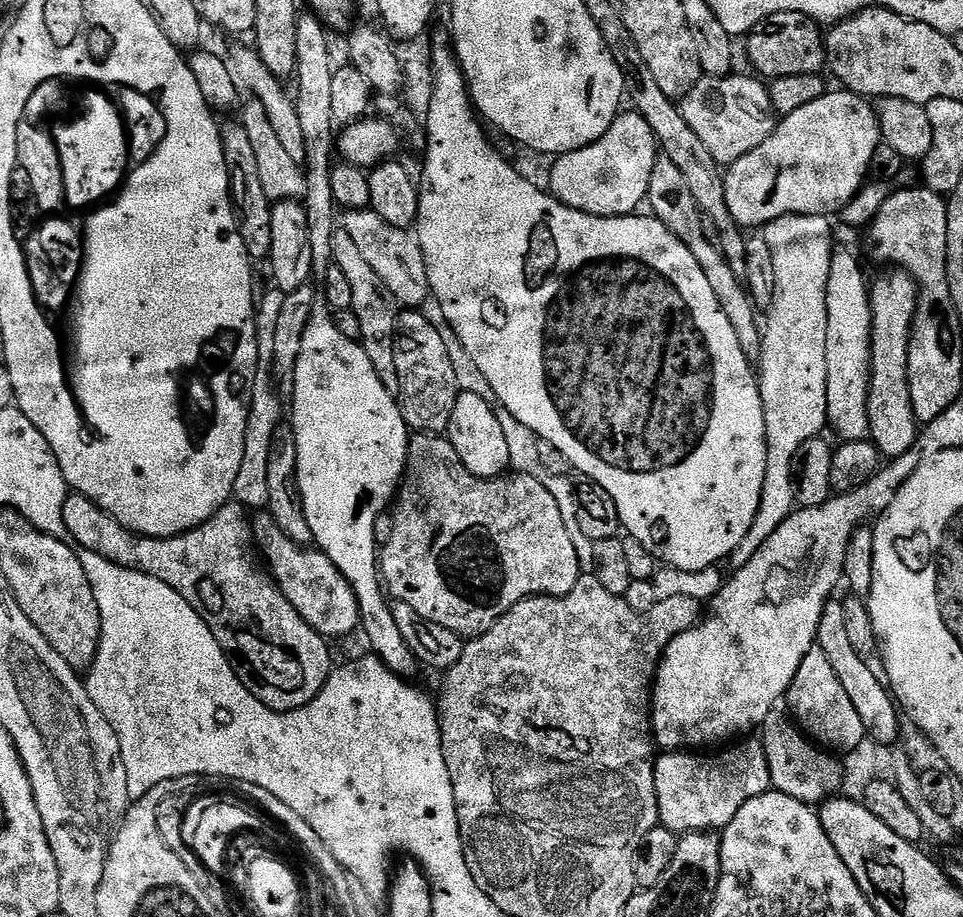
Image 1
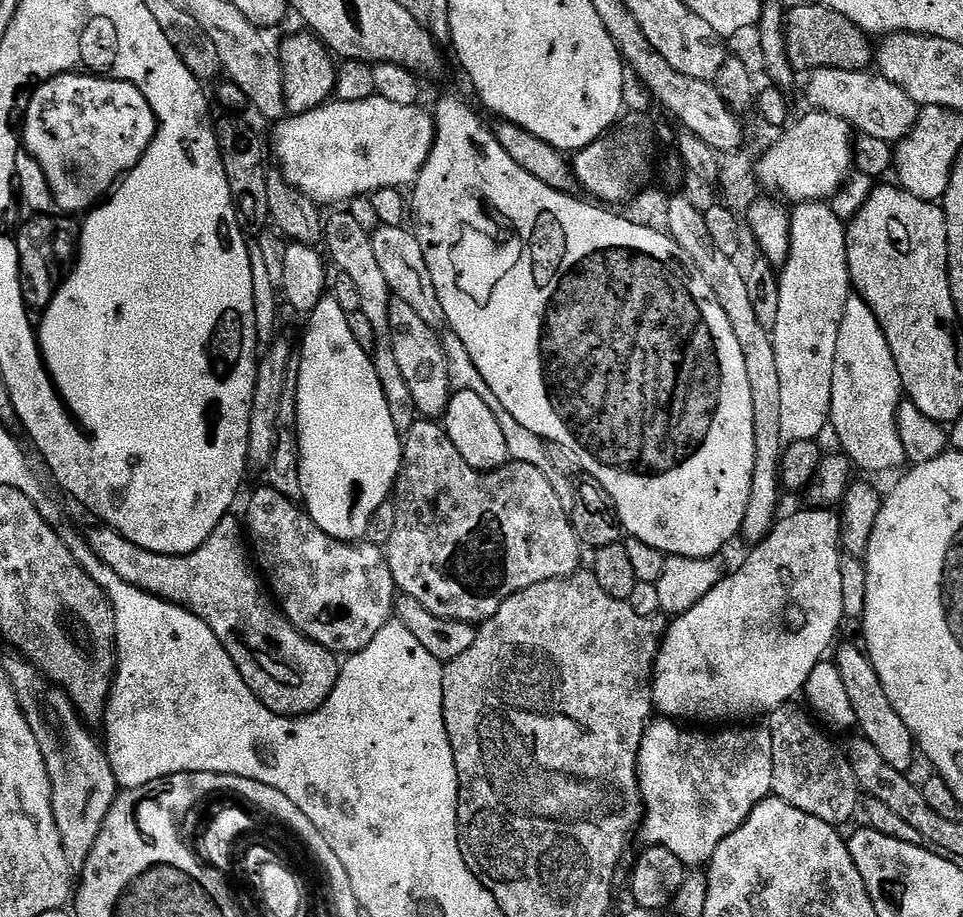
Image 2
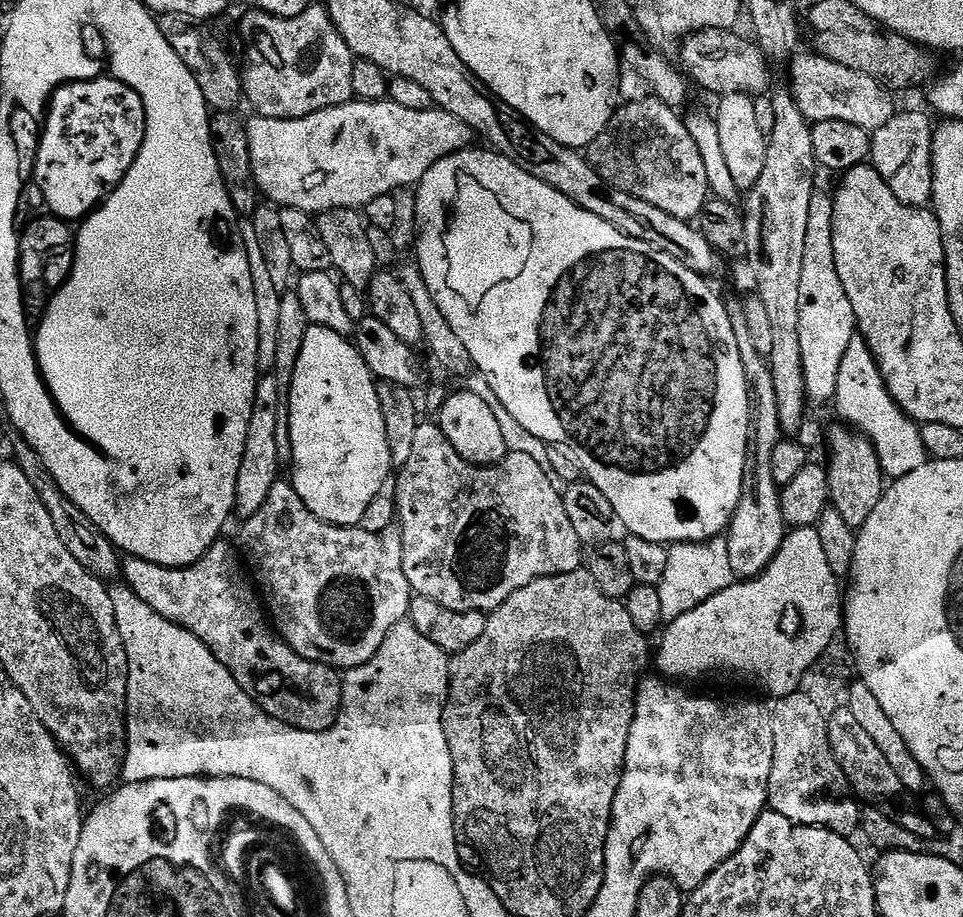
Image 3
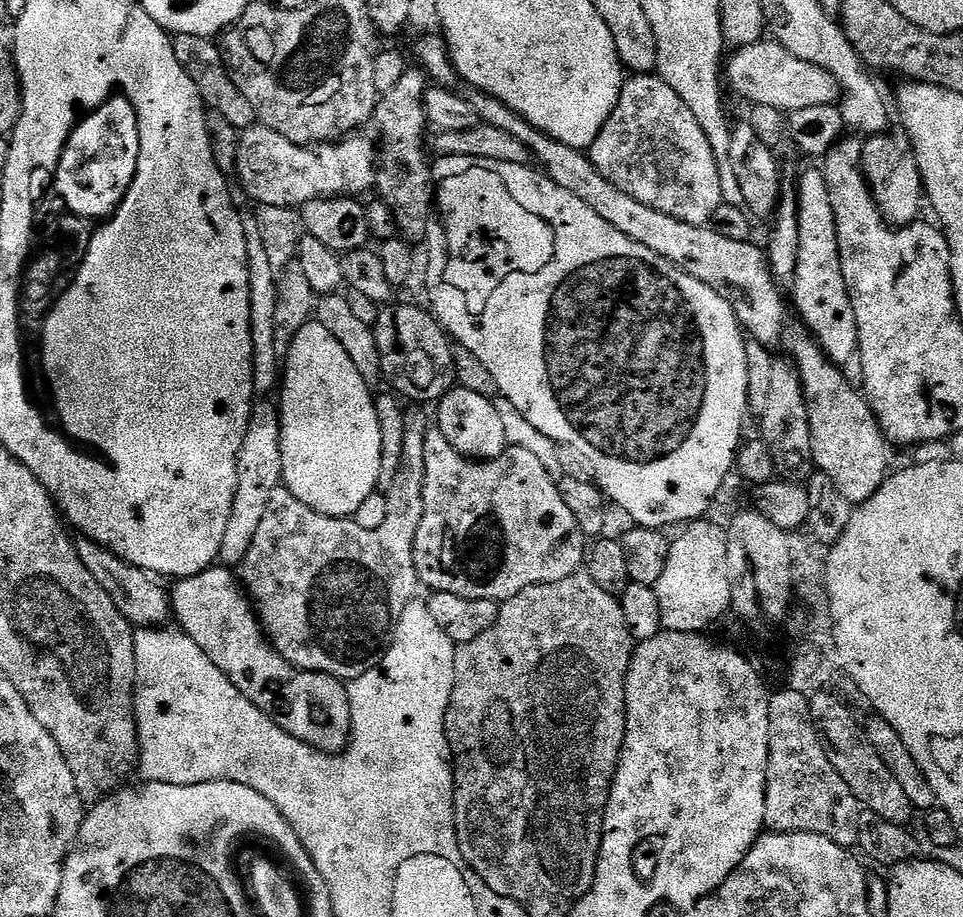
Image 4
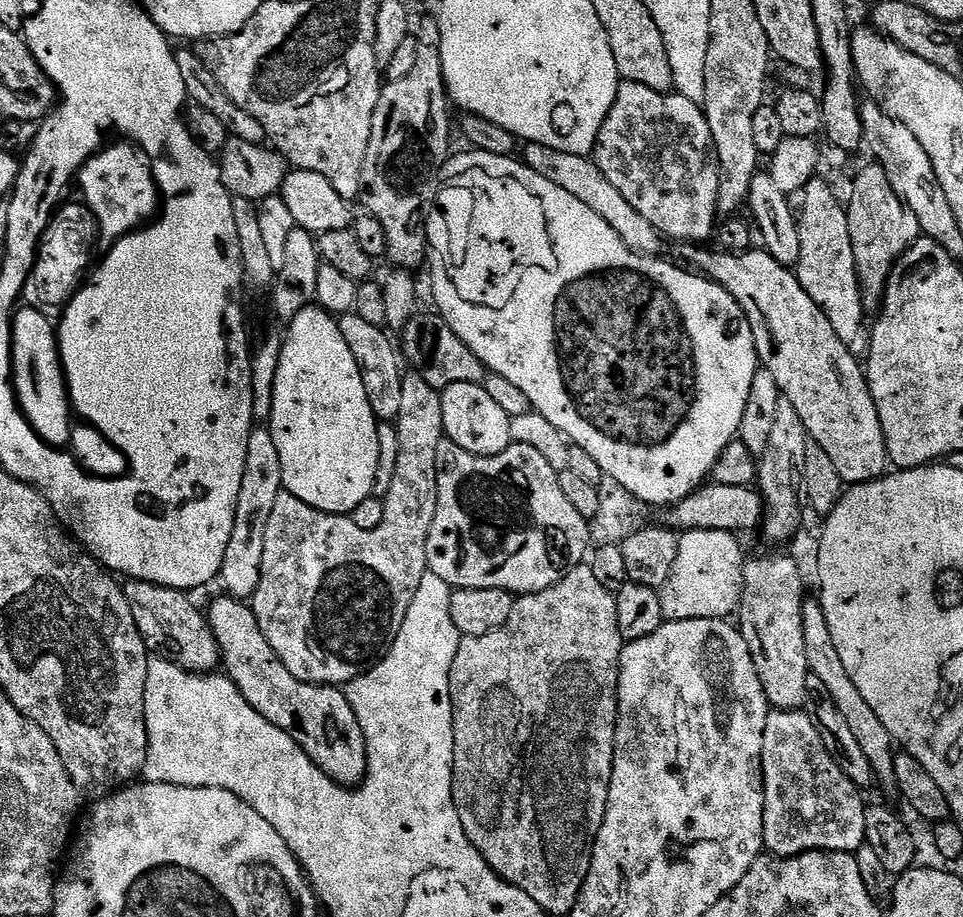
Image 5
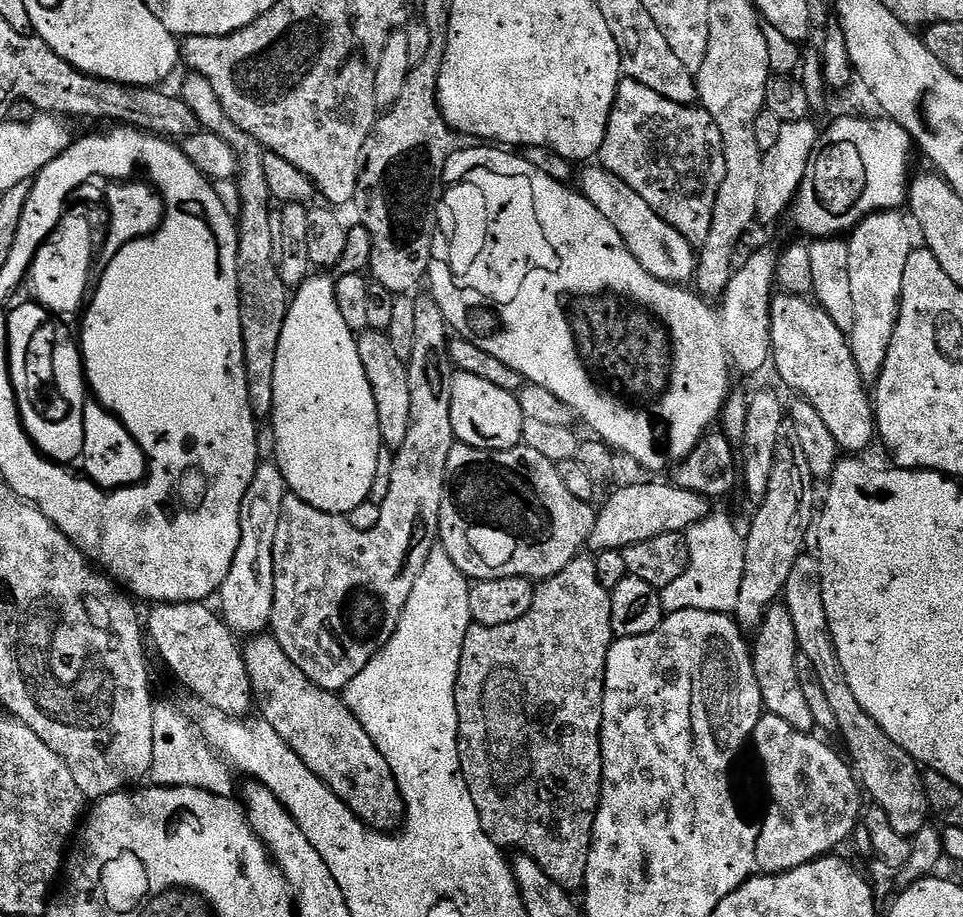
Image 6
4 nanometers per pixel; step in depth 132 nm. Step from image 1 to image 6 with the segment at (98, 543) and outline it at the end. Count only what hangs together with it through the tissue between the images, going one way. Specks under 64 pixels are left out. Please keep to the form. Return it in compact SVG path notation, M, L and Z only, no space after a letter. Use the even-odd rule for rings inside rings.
M256 634L243 645L246 670L250 674L252 694L255 707L260 708L259 715L302 758L302 762L315 774L319 780L331 790L347 808L360 817L365 824L377 830L392 830L404 815L404 800L396 786L396 779L382 754L374 746L372 733L352 713L352 709L344 705L343 699L337 693L327 692L319 688L290 658L286 658L286 650L278 646L278 642L271 634Z

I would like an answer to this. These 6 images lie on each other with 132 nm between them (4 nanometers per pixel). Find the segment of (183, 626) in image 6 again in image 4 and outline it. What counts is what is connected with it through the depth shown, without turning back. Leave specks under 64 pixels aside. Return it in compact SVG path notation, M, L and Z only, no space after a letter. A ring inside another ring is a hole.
M80 538L75 541L75 545L78 550L78 558L82 558L82 566L86 566L86 570L90 570L90 574L94 574L98 586L102 586L102 590L106 590L106 594L110 594L110 602L114 602L114 606L118 606L118 610L127 618L129 624L141 629L159 628L169 623L169 593L163 592L149 573L135 568L130 562L126 562L118 554L96 544L93 540Z

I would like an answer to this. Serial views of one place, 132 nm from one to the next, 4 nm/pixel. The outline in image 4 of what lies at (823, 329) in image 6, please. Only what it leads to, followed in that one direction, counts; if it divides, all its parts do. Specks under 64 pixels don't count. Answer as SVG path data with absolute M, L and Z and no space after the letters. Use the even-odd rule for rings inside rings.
M469 91L466 99L474 106L481 124L489 124L498 130L506 130L506 134L510 134L510 138L518 138L518 142L522 142L522 146L526 146L529 153L535 159L537 157L540 160L541 165L539 164L539 167L544 175L558 186L562 186L562 190L570 190L570 194L574 194L574 198L582 198L582 202L586 202L586 206L590 206L590 210L594 210L594 214L598 214L598 218L610 222L610 226L614 226L614 230L622 230L622 234L626 234L626 238L638 242L638 246L646 246L646 250L654 250L654 254L666 258L686 274L698 278L698 282L706 282L706 286L710 286L710 290L722 294L722 298L726 298L726 302L730 302L741 328L751 339L757 340L771 350L778 349L777 347L781 344L788 351L785 352L787 359L796 366L808 407L812 463L834 482L839 493L851 505L865 504L884 485L885 480L890 475L890 467L888 468L890 441L888 437L884 435L880 423L876 421L876 416L872 413L872 407L865 400L863 391L857 385L855 388L844 377L845 369L834 363L820 348L820 343L817 342L815 336L804 327L799 319L794 318L789 303L787 306L780 294L782 290L776 277L773 276L771 268L768 267L766 252L763 247L755 248L754 243L749 241L734 241L724 238L712 226L697 226L690 222L678 222L678 218L670 218L666 214L662 214L662 210L650 210L650 206L642 206L642 202L630 198L630 194L622 194L622 190L618 190L618 186L614 186L614 182L602 178L602 174L593 166L591 159L581 149L566 146L562 142L550 138L545 132L539 132L514 110L510 110L508 106L498 102L493 96L487 96L485 92Z

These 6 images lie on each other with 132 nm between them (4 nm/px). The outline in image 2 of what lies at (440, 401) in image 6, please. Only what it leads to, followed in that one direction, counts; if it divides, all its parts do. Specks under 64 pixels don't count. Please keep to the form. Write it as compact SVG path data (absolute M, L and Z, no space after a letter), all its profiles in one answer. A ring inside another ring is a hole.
M260 486L248 500L246 540L250 545L251 559L266 584L268 579L267 587L280 611L307 640L321 644L328 652L351 654L370 646L374 634L393 619L398 589L390 574L387 555L367 542L335 540L328 536L293 499L267 486Z

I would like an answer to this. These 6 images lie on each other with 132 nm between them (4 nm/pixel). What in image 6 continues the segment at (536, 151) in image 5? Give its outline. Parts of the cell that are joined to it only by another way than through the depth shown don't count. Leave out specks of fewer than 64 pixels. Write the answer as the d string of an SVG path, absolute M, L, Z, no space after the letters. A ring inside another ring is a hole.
M602 166L595 167L588 168L581 174L580 184L578 183L580 195L596 207L598 214L608 219L610 226L614 226L618 234L622 234L630 254L638 258L638 266L642 266L646 274L654 274L654 278L667 284L687 285L696 274L697 249L686 242L686 238L682 238L682 234L678 234L678 230L670 226L670 222L650 210L649 204L639 194L634 194L634 190L630 190L630 186L622 182L622 178L610 174Z

